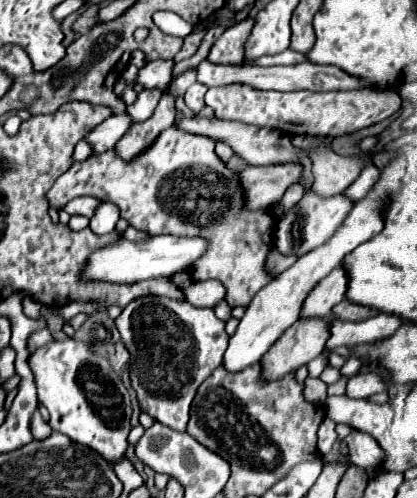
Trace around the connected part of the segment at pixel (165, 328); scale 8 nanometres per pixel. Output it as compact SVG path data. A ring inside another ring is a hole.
M147 295L131 301L115 319L115 325L121 333L123 345L127 345L127 351L131 353L131 387L137 393L141 411L149 413L155 421L171 429L185 431L185 425L189 421L189 407L197 387L213 373L213 369L221 365L223 353L227 349L229 335L225 331L225 323L215 317L213 309L199 309L187 301Z

